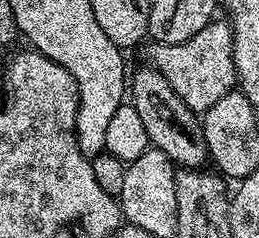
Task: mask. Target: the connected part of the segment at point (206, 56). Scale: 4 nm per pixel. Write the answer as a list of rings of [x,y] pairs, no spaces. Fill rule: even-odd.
[[[226,20],[210,22],[192,40],[180,44],[164,44],[154,42],[147,48],[149,65],[172,84],[172,92],[188,104],[195,112],[205,112],[220,100],[229,90],[235,89],[238,73],[234,67],[234,36],[230,31],[230,23]]]

